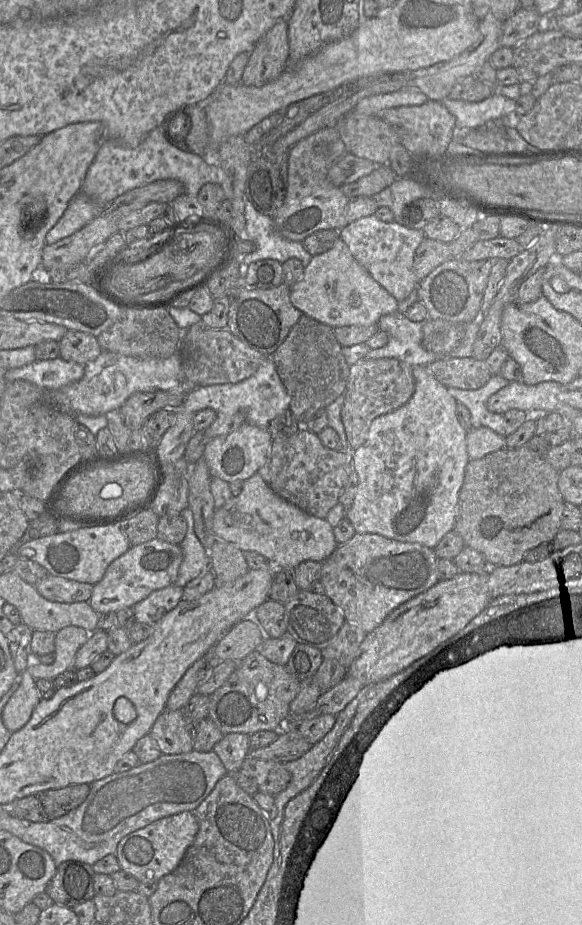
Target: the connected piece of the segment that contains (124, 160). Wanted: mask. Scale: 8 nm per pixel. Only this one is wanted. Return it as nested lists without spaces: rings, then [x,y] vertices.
[[[160,125],[136,148],[129,148],[121,141],[107,139],[91,163],[79,192],[99,205],[109,205],[120,195],[158,180],[180,181],[185,186],[186,195],[198,196],[205,184],[222,184],[225,173],[220,167],[206,163],[201,156],[173,146],[166,139]]]

